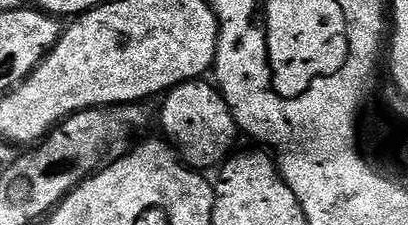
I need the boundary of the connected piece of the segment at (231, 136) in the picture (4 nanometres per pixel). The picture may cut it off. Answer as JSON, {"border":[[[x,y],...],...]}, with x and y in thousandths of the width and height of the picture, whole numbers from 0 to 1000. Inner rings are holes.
{"border":[[[483,351],[414,396],[400,436],[402,471],[392,484],[392,556],[404,591],[400,604],[417,631],[439,711],[483,760],[510,760],[517,733],[537,738],[571,676],[569,640],[583,596],[569,480],[554,458],[537,391],[520,369],[507,378],[505,364]]]}

